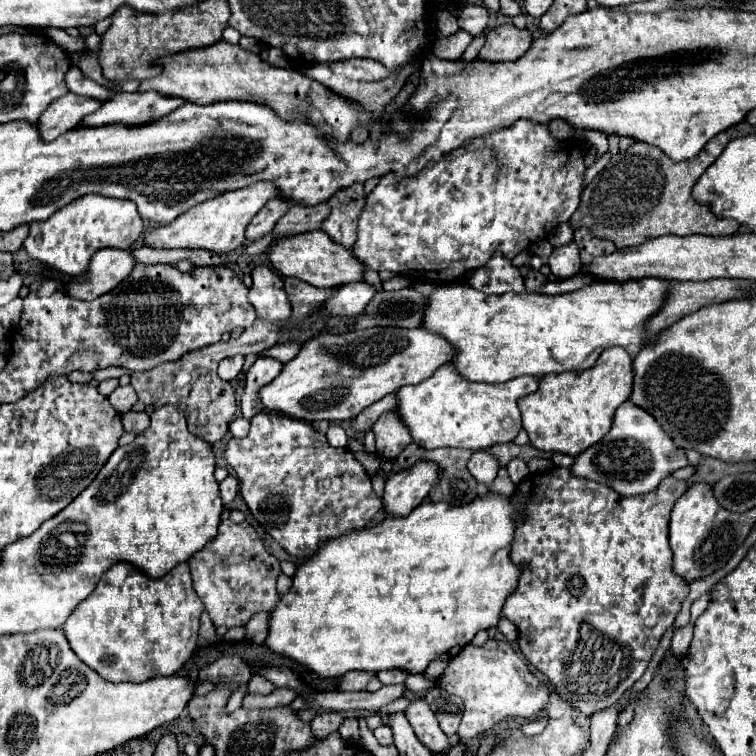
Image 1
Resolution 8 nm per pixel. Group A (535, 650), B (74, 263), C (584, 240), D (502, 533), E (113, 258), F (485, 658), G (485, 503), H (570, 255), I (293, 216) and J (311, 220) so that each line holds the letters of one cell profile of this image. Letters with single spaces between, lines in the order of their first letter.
A
B
C
D G
E
F
H
I J

